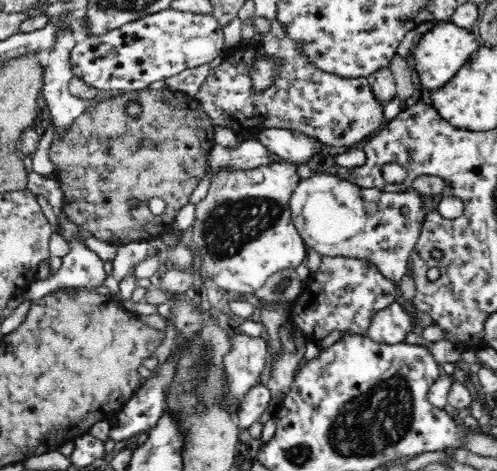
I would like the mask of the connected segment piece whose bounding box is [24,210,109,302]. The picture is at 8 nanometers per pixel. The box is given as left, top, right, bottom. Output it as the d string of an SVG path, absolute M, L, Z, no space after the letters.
M60 210L56 212L62 220L62 230L53 230L60 233L60 235L68 241L70 252L62 258L62 266L54 276L51 275L48 279L38 279L37 282L32 282L28 290L24 292L25 298L28 298L31 302L62 288L90 288L95 290L95 288L105 286L105 281L109 277L108 273L106 273L105 263L100 260L98 255L94 254L92 250L88 250L88 248L80 242L81 238L85 237L82 230L76 224L62 218L63 215Z

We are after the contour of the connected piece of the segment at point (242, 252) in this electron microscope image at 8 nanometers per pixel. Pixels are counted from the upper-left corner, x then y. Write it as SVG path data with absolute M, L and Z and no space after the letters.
M279 162L269 164L268 166L262 165L256 168L246 168L246 170L242 170L241 168L218 168L216 173L213 173L206 198L196 205L195 220L188 232L187 243L191 246L192 250L194 250L198 264L202 263L202 265L204 265L204 273L207 274L207 277L214 281L218 287L224 288L224 290L239 292L244 298L252 298L252 294L262 287L272 274L276 274L276 272L280 270L296 270L304 262L306 263L309 248L306 247L302 236L298 233L294 222L292 222L292 209L290 209L293 190L301 180L302 178L298 175L297 165L294 163L285 164Z

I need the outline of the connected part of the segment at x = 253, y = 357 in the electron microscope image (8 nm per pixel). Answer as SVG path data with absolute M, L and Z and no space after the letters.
M232 335L232 350L225 356L227 372L227 406L235 416L238 400L248 388L260 384L260 374L266 370L269 347L264 336Z

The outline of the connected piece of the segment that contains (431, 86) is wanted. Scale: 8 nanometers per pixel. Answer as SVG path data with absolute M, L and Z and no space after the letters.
M451 20L438 21L430 30L421 35L412 51L411 56L415 62L414 72L419 76L423 86L428 90L436 90L451 80L479 47L476 36L466 28L454 24Z

